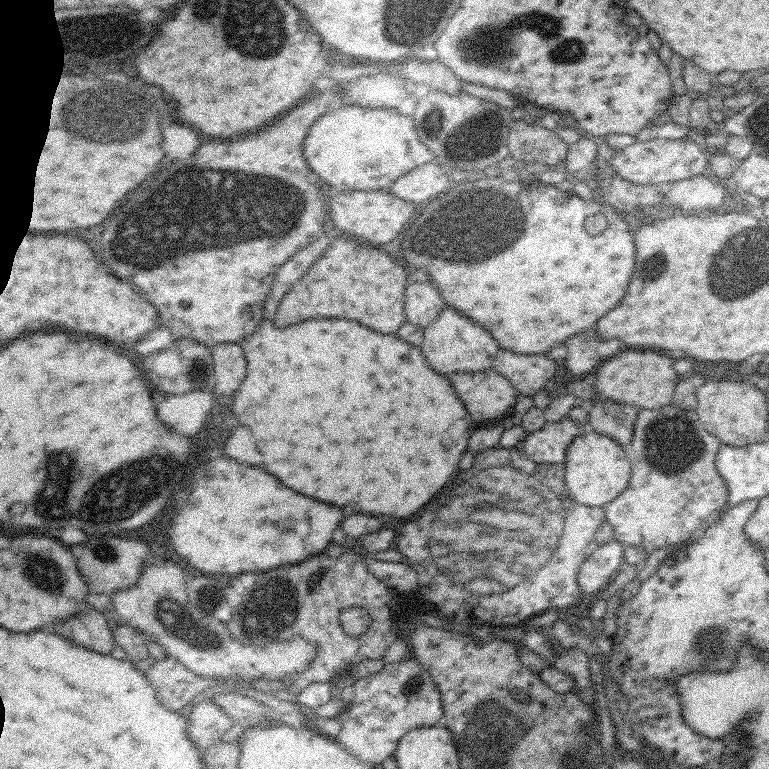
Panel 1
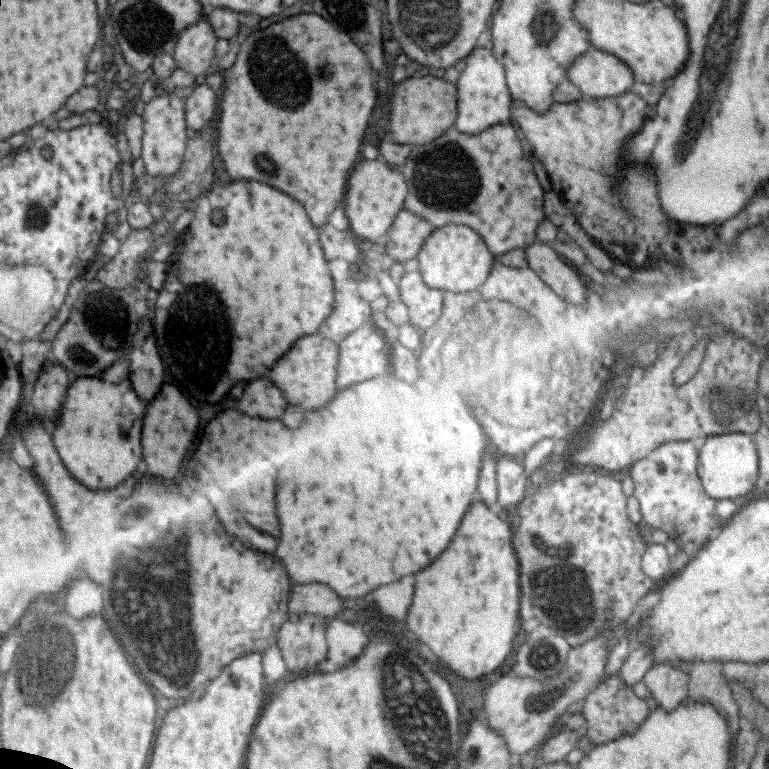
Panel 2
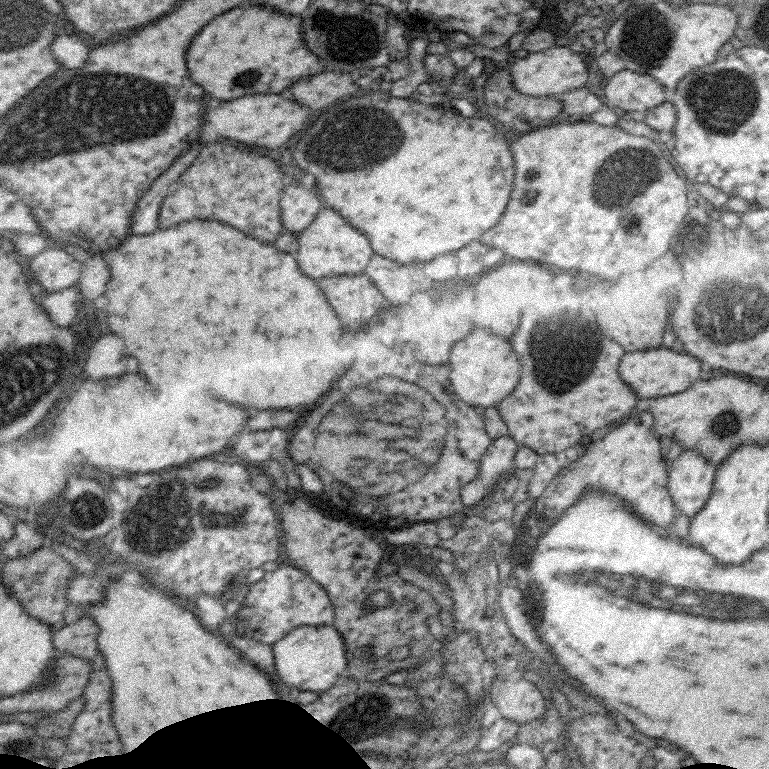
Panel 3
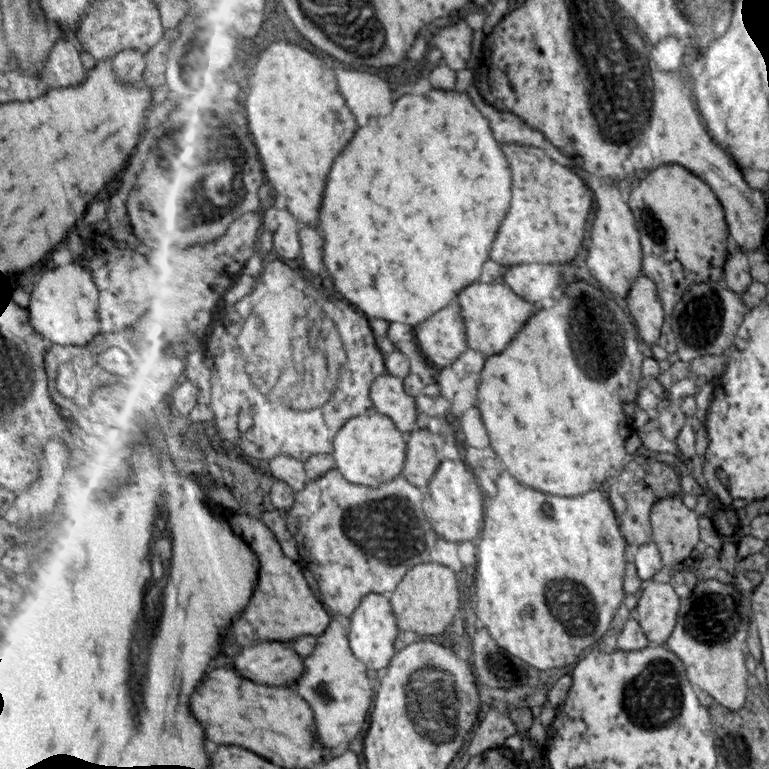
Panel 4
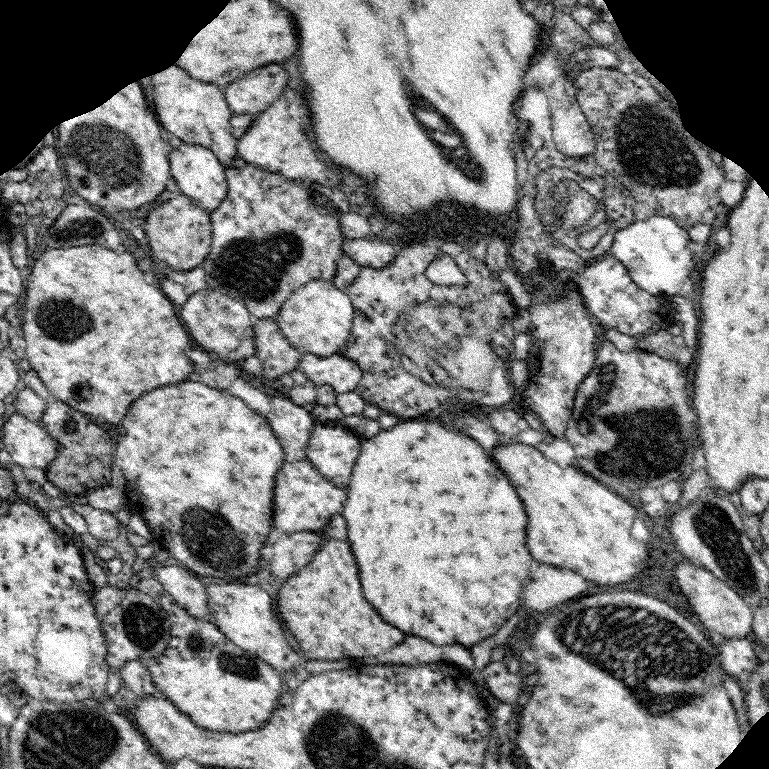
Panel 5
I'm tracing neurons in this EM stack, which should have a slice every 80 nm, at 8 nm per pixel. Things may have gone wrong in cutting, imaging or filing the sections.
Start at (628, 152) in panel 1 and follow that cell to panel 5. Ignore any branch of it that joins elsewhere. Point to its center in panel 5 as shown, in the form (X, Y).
(28, 444)

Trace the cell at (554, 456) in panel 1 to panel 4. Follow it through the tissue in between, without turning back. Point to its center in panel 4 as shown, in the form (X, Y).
(387, 393)

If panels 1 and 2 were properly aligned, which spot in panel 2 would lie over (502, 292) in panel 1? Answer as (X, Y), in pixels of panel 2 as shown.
(270, 320)

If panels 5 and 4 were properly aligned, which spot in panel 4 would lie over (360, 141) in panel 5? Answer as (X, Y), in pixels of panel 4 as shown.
(231, 558)

